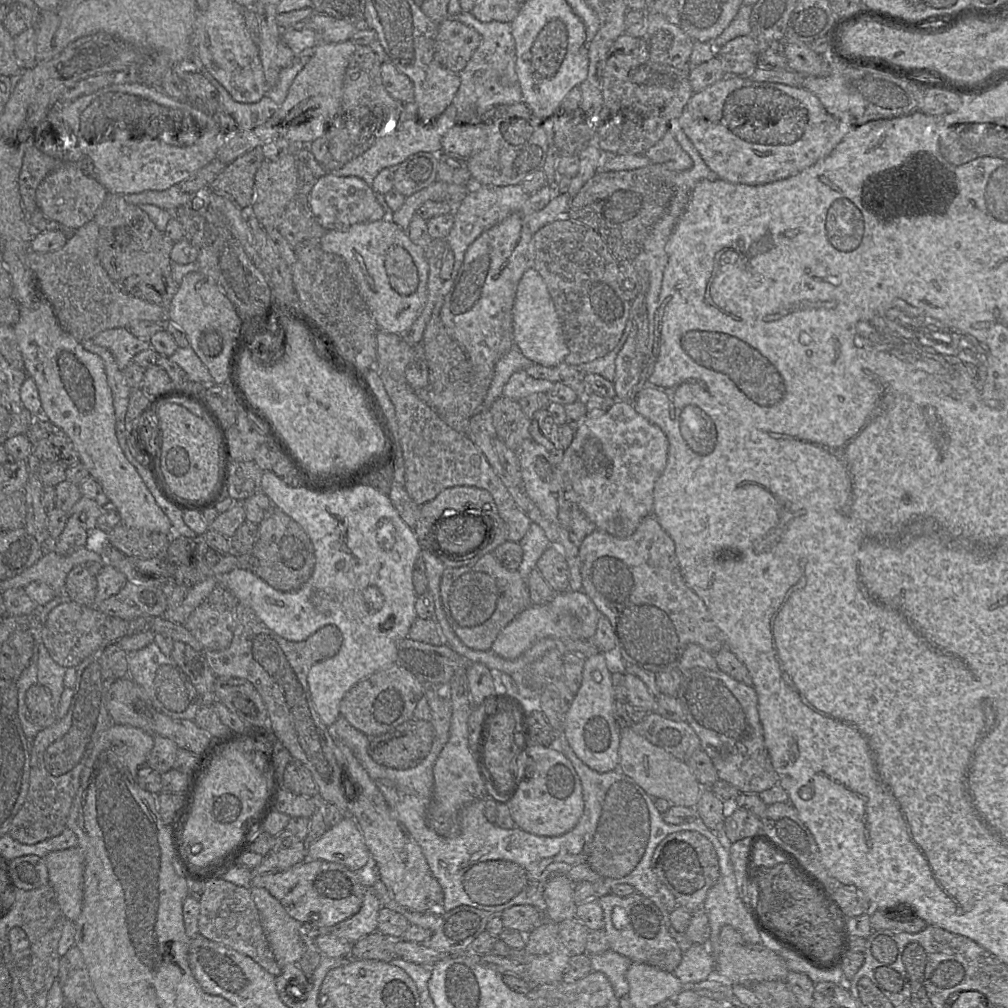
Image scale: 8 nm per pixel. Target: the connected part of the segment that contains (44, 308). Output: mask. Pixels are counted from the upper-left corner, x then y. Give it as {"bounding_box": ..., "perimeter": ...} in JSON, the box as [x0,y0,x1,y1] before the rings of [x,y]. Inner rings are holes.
{"bounding_box":[14,298,173,535],"perimeter":[[[41,298],[37,306],[21,307],[14,330],[25,371],[38,388],[42,416],[62,429],[71,439],[80,462],[115,505],[121,523],[140,531],[173,535],[171,521],[126,458],[116,436],[115,410],[104,361],[84,349],[59,323],[51,304]]]}

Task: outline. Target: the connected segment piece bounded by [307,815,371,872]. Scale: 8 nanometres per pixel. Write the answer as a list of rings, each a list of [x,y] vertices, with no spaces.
[[[345,815],[339,823],[328,827],[319,839],[307,845],[307,858],[337,863],[359,872],[371,856],[356,821]]]

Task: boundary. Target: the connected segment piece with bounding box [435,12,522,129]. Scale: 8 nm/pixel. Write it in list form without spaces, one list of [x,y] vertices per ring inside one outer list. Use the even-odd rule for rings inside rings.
[[[460,12],[456,15],[448,15],[447,19],[462,22],[475,29],[481,36],[481,42],[466,66],[458,73],[461,79],[459,89],[452,103],[435,119],[436,126],[446,126],[447,129],[450,129],[457,124],[478,125],[482,115],[494,106],[522,102],[522,92],[515,71],[516,51],[514,38],[511,34],[511,24],[498,21],[481,22],[477,20],[471,12]]]

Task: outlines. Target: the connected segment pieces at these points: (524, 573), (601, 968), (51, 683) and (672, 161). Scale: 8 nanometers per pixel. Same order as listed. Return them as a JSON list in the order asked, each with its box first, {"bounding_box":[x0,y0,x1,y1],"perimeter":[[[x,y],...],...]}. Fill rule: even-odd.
[{"bounding_box":[518,523,551,583],"perimeter":[[[531,523],[525,536],[518,542],[523,550],[523,558],[518,572],[527,583],[530,572],[536,569],[537,561],[551,543],[543,529],[536,523]]]},{"bounding_box":[589,950,633,999],"perimeter":[[[607,950],[598,955],[589,955],[589,957],[592,970],[606,975],[616,997],[620,999],[623,996],[627,996],[629,984],[626,974],[633,961],[612,950]]]},{"bounding_box":[37,637,66,715],"perimeter":[[[41,637],[40,639],[37,639],[37,654],[37,682],[50,690],[53,698],[53,706],[57,715],[62,693],[65,689],[64,676],[66,673],[66,668],[60,666],[52,659]]]},{"bounding_box":[644,132,693,172],"perimeter":[[[667,132],[644,155],[651,164],[659,164],[675,172],[686,171],[693,165],[691,157],[683,150],[672,132]]]}]

